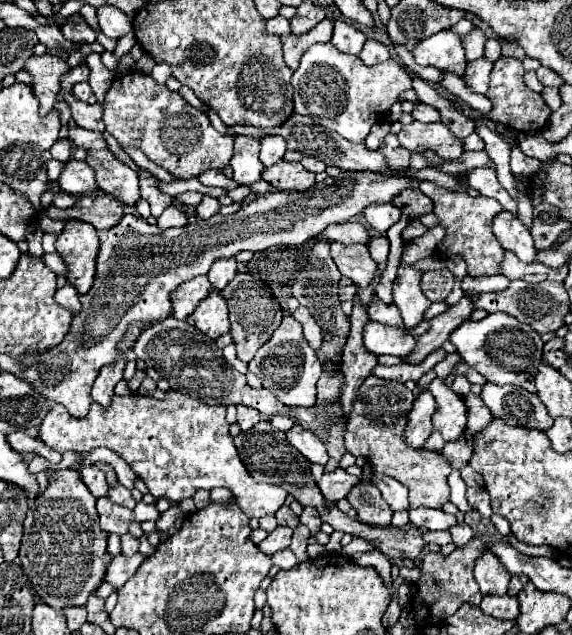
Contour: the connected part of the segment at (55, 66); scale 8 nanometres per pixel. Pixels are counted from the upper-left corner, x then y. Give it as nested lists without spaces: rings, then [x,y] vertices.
[[[50,54],[32,56],[30,60],[26,60],[26,72],[32,76],[30,86],[34,88],[34,96],[38,96],[38,112],[42,112],[42,116],[54,108],[56,96],[60,92],[60,76],[66,74],[68,68],[70,66],[66,64],[66,60]]]

